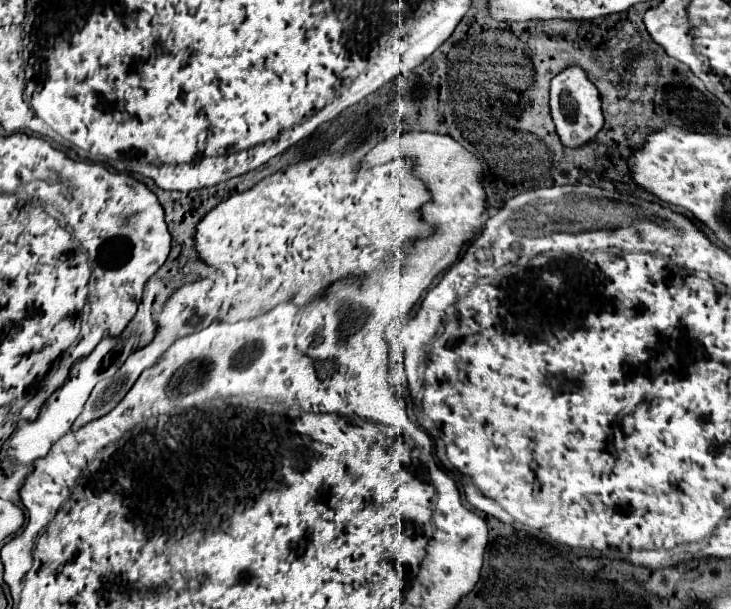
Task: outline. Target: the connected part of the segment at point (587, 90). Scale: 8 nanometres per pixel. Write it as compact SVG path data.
M568 66L566 70L562 70L552 78L550 110L552 120L556 124L556 132L562 144L568 148L578 148L586 144L586 140L592 140L602 128L602 100L598 88L590 82L586 70L580 66Z

